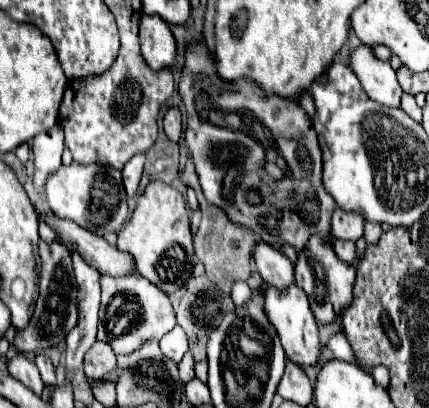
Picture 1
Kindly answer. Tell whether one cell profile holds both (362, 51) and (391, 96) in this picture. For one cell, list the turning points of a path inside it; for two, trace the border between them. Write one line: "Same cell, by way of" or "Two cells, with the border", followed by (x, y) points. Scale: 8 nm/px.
Same cell, by way of (374, 86)

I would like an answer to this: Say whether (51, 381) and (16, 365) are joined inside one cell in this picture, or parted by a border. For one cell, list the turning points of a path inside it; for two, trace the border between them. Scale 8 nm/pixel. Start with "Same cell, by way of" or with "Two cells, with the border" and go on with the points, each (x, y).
Two cells, with the border (32, 358), (35, 363), (35, 366), (37, 366), (37, 368), (39, 369), (41, 378), (43, 379), (43, 384), (46, 387)

